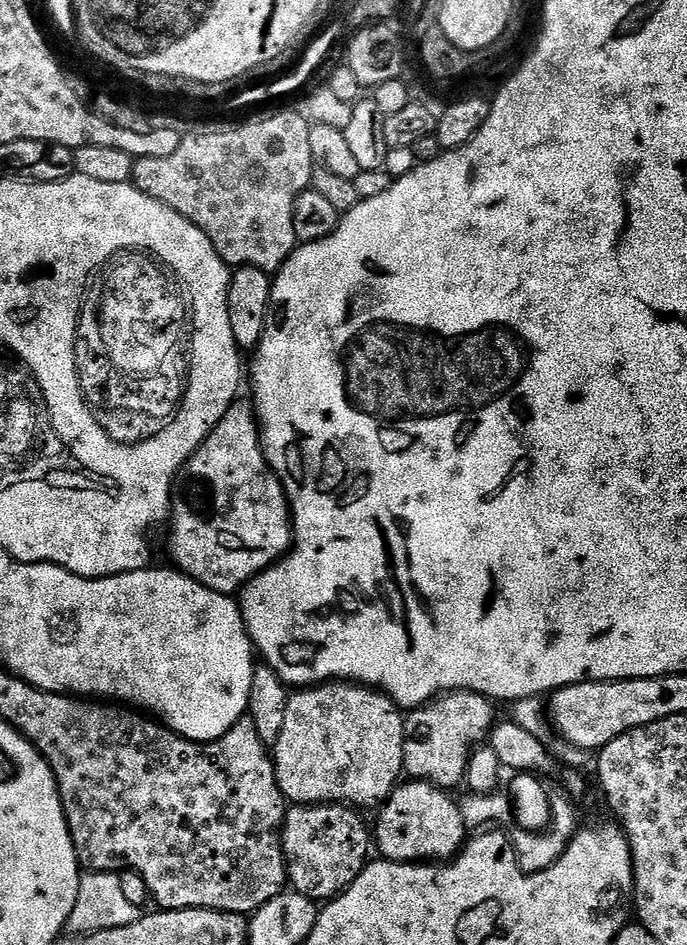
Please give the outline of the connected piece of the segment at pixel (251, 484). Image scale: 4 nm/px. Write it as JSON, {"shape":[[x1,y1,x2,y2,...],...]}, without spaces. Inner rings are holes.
{"shape":[[251,403,232,404,230,410,226,410,222,422,214,426,206,442,202,442,200,449,188,459,176,477,170,509,171,524,172,529,168,532,171,563,215,592,239,593,252,577,271,568,291,549,294,533,288,495,284,493,276,473,268,467,256,409]]}

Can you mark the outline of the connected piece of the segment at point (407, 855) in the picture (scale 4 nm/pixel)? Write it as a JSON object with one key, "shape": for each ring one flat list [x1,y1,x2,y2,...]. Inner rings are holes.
{"shape":[[404,782,396,787,378,812,380,821,376,824,376,832,374,828,374,844,375,847,376,844,380,847,379,855,399,864,447,862,456,859,460,849,469,839,470,829,464,825,459,803,448,796,451,795,445,789,427,782]]}

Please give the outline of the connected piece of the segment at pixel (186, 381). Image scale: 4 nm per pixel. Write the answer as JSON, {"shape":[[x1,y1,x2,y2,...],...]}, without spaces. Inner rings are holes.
{"shape":[[124,244,124,248,116,248,84,272,84,284,80,284,80,296,76,299,76,321,72,324,72,372,76,372,76,388,80,388,80,404,84,404,86,414,83,419,96,431,98,440,108,440,114,450,135,450,144,448,144,444,152,444,152,440,160,440,176,420,180,420,180,412,184,412,184,404,188,404,188,392,192,392,192,372,196,372,196,348,200,341,200,326,196,317,196,295,192,293,192,284,180,276,176,264,164,260,156,248,144,244]]}

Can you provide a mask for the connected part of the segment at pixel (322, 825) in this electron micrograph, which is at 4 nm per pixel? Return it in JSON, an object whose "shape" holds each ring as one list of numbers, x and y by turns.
{"shape":[[305,804,285,811,282,847,291,891,315,902,327,902,352,885,370,860,370,832,364,829,360,816,347,804]]}

